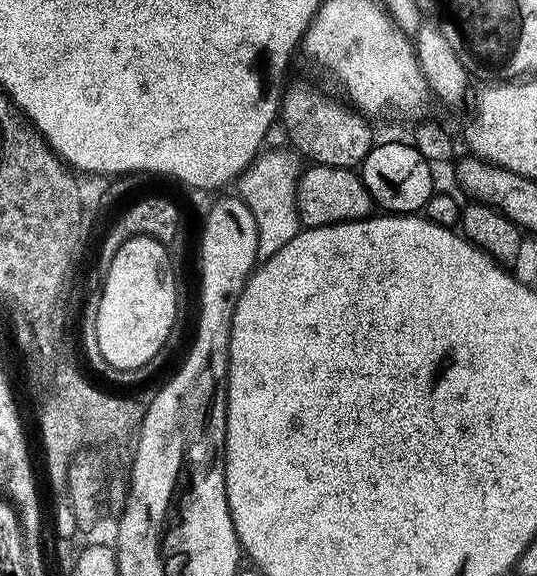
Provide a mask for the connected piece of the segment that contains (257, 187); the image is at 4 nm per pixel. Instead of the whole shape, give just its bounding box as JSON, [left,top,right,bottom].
[236,151,302,262]

